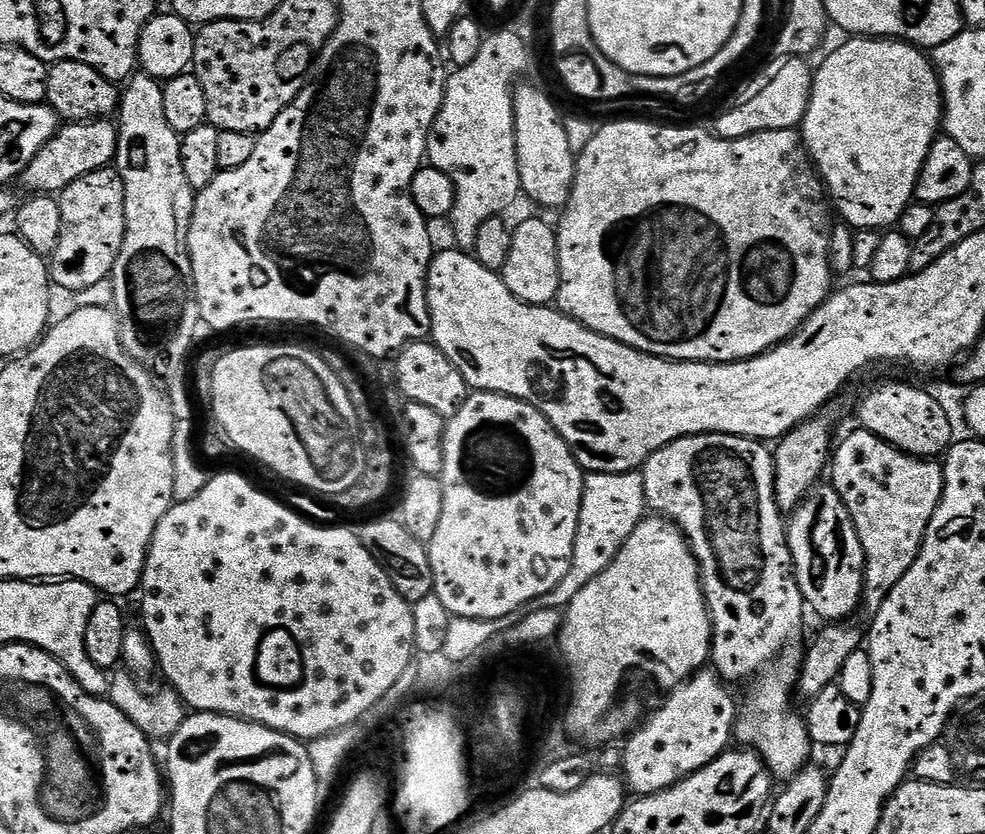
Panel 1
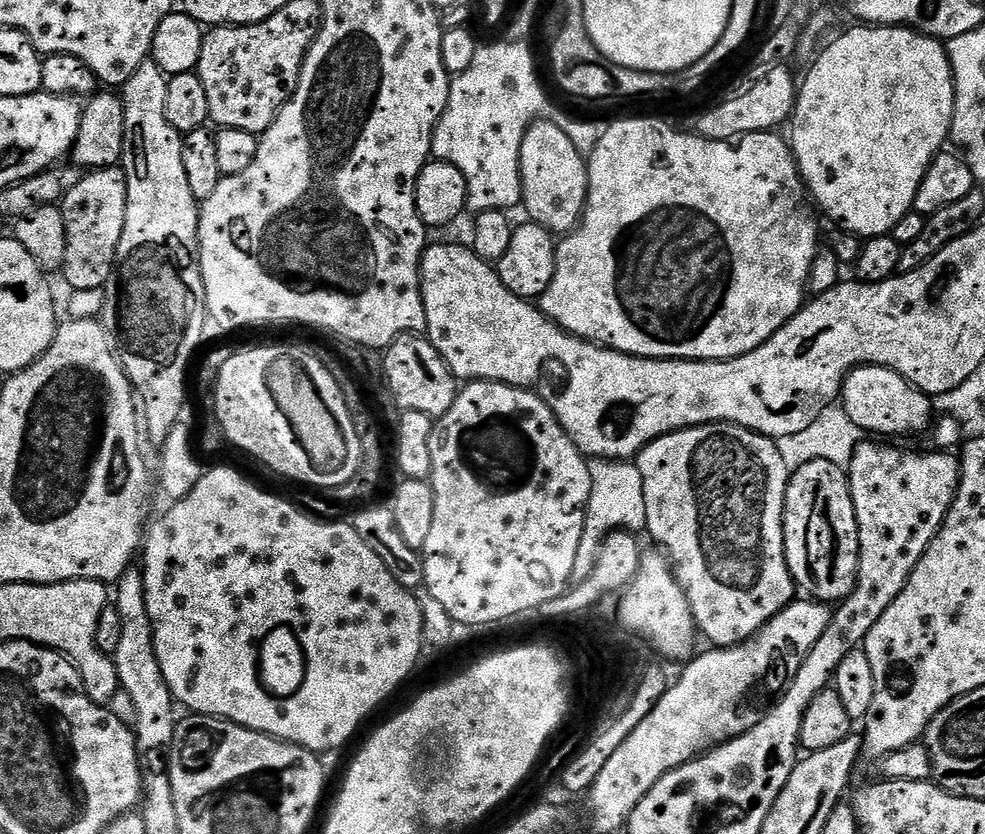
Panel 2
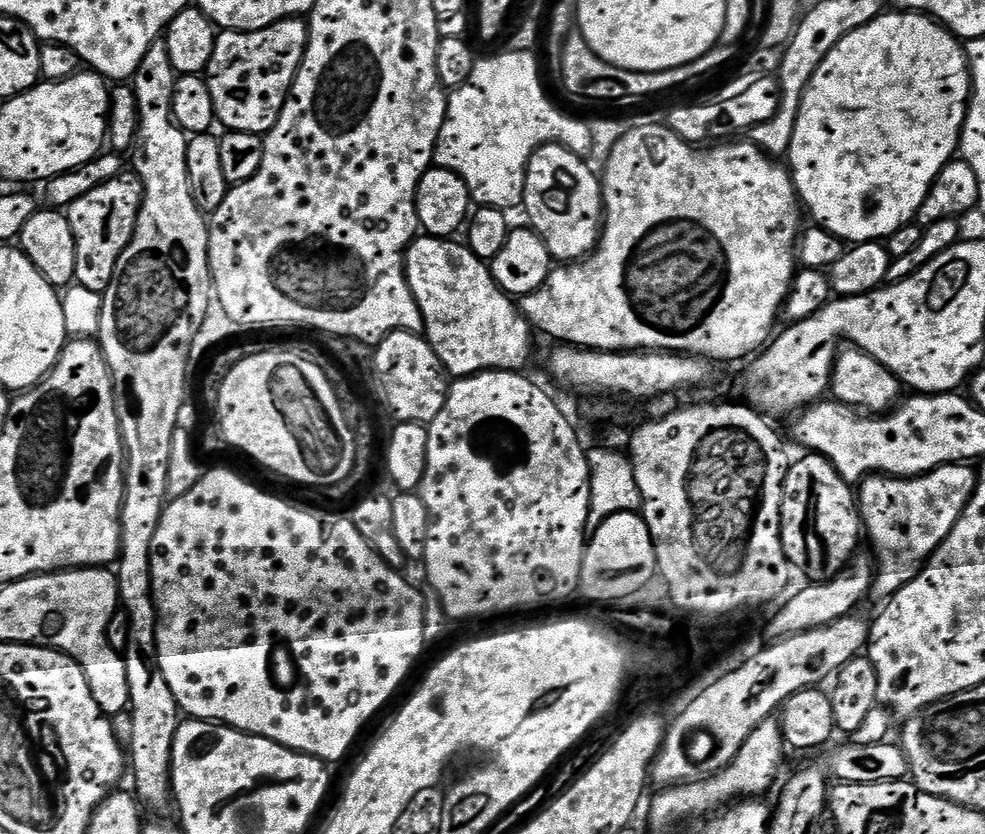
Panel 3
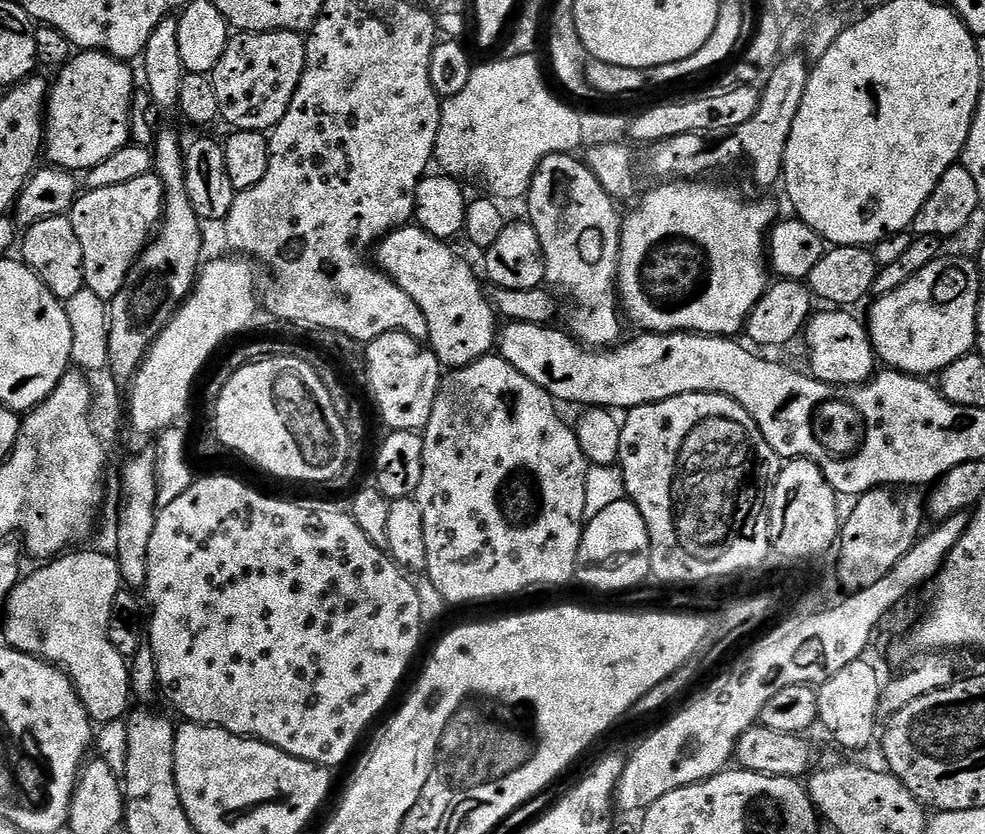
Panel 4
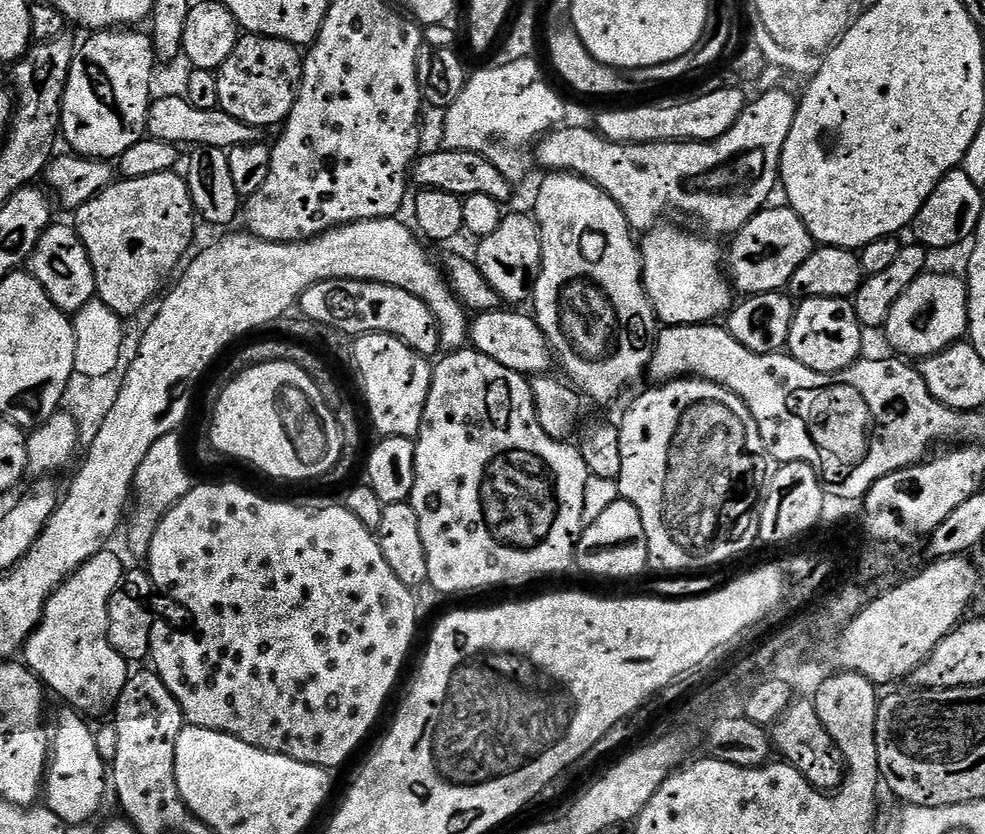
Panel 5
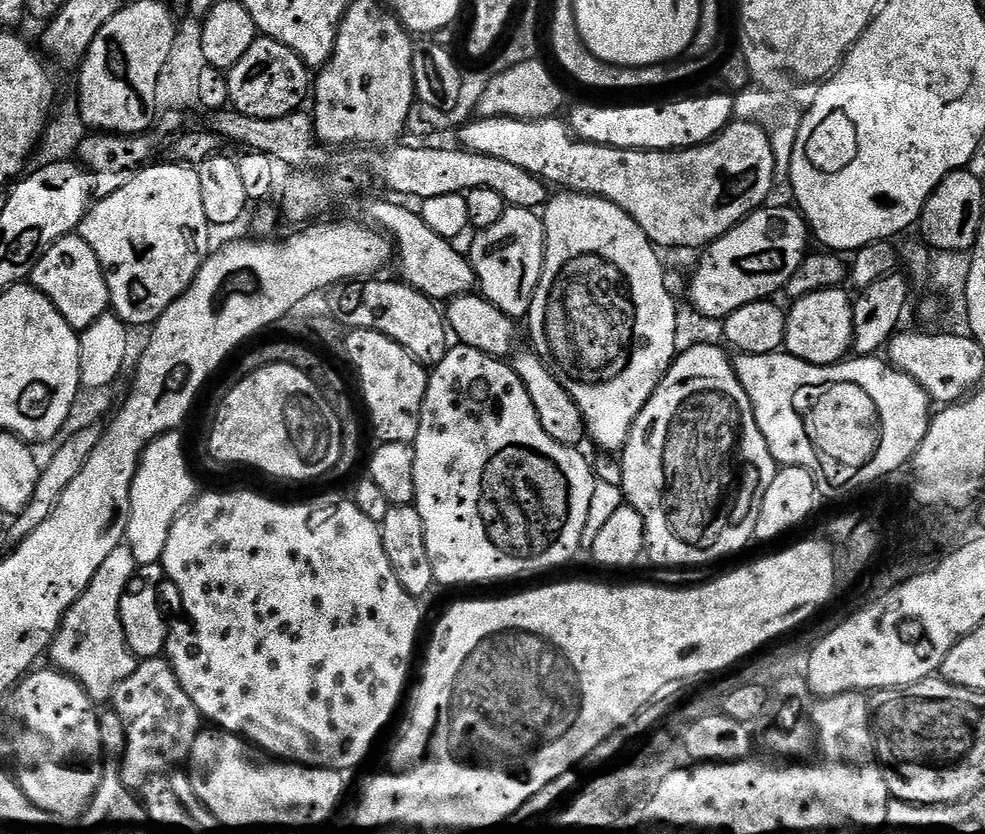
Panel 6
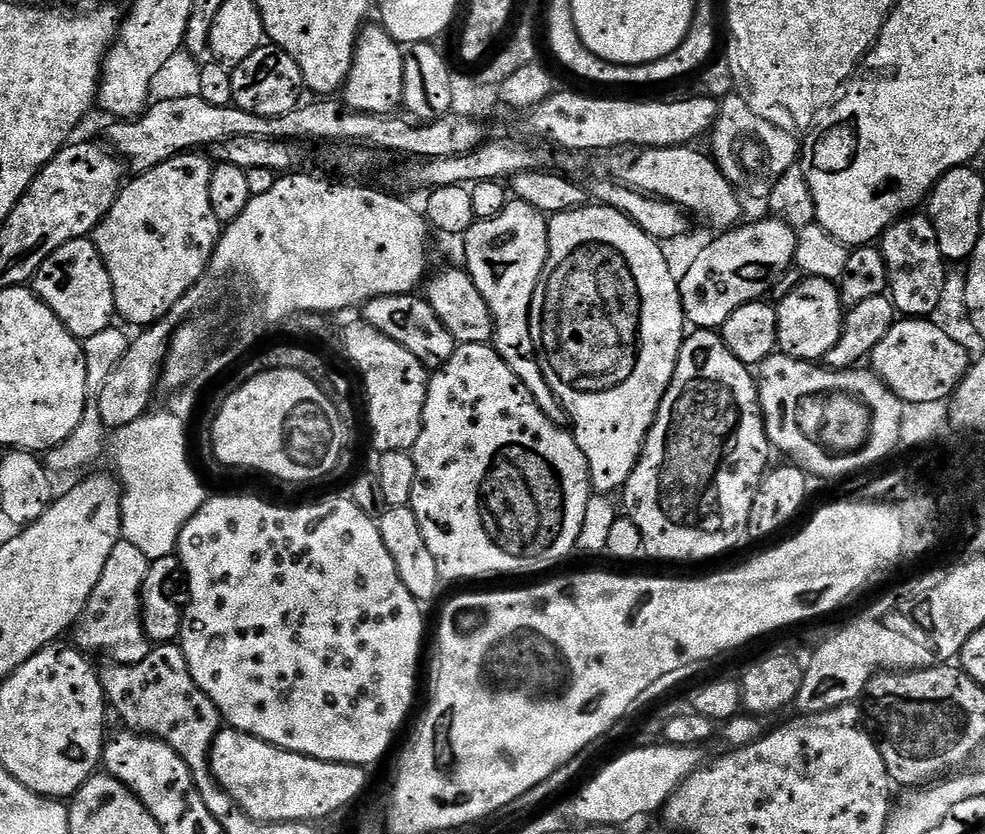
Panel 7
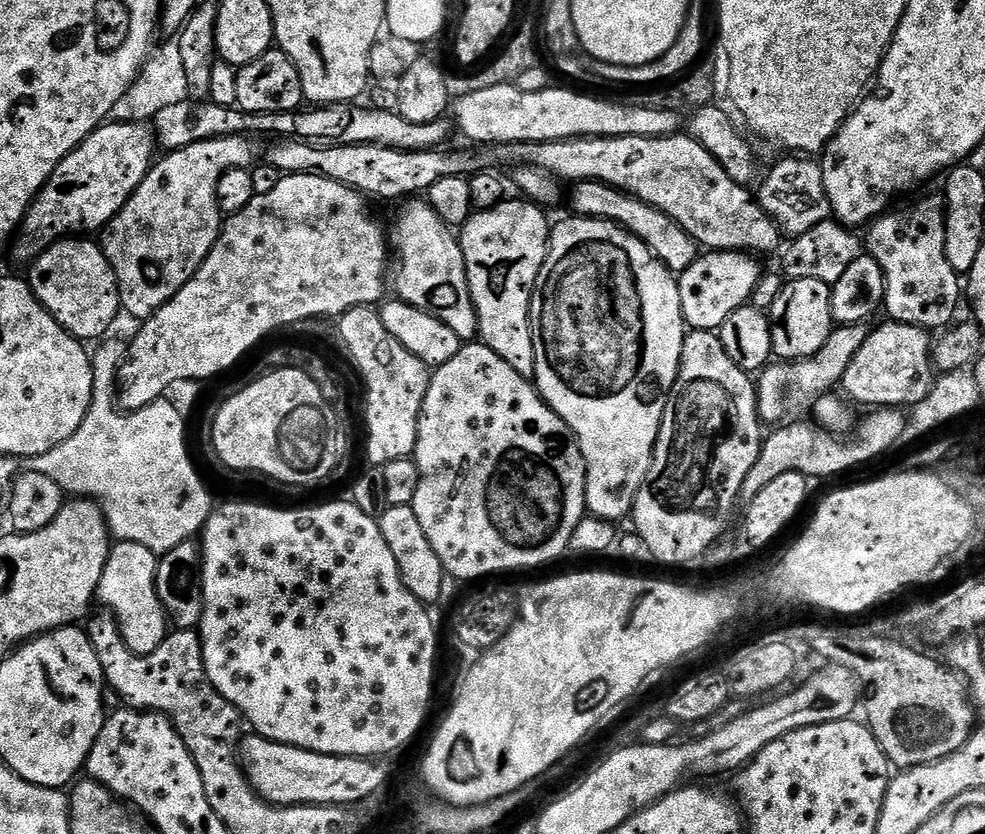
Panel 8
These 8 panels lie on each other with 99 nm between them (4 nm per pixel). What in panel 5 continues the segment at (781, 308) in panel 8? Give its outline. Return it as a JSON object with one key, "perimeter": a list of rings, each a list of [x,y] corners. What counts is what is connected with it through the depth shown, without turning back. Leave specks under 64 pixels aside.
{"perimeter":[[[814,298],[800,300],[790,326],[787,355],[793,356],[802,366],[822,374],[834,374],[849,368],[861,359],[865,329],[860,327],[856,305],[851,299]]]}

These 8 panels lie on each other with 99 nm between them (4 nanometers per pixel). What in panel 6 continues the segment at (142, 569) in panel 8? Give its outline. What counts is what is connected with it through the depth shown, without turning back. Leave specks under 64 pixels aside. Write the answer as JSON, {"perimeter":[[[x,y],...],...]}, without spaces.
{"perimeter":[[[127,546],[114,549],[110,558],[98,566],[98,574],[94,574],[88,589],[76,599],[74,606],[70,606],[50,645],[51,663],[76,679],[94,702],[111,701],[114,690],[134,674],[138,663],[126,642],[120,617],[122,594],[137,572],[132,551]]]}

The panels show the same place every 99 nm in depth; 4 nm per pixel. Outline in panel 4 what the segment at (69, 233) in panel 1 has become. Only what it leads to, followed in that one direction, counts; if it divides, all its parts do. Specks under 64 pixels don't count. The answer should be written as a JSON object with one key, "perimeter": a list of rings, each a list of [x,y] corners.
{"perimeter":[[[155,174],[134,178],[134,182],[122,182],[122,186],[106,186],[106,190],[77,195],[70,219],[82,245],[84,287],[94,290],[105,302],[111,302],[128,281],[136,257],[148,247],[163,210],[164,185]]]}

